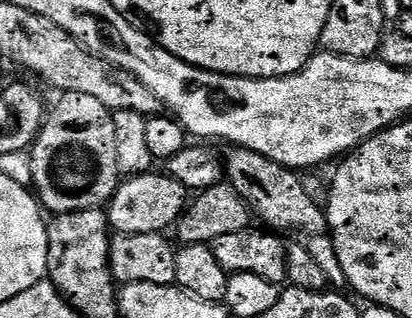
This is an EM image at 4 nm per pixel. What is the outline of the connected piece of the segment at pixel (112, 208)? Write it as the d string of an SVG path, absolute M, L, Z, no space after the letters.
M165 173L128 177L117 186L106 207L109 228L121 235L159 235L175 228L190 203L190 191Z

